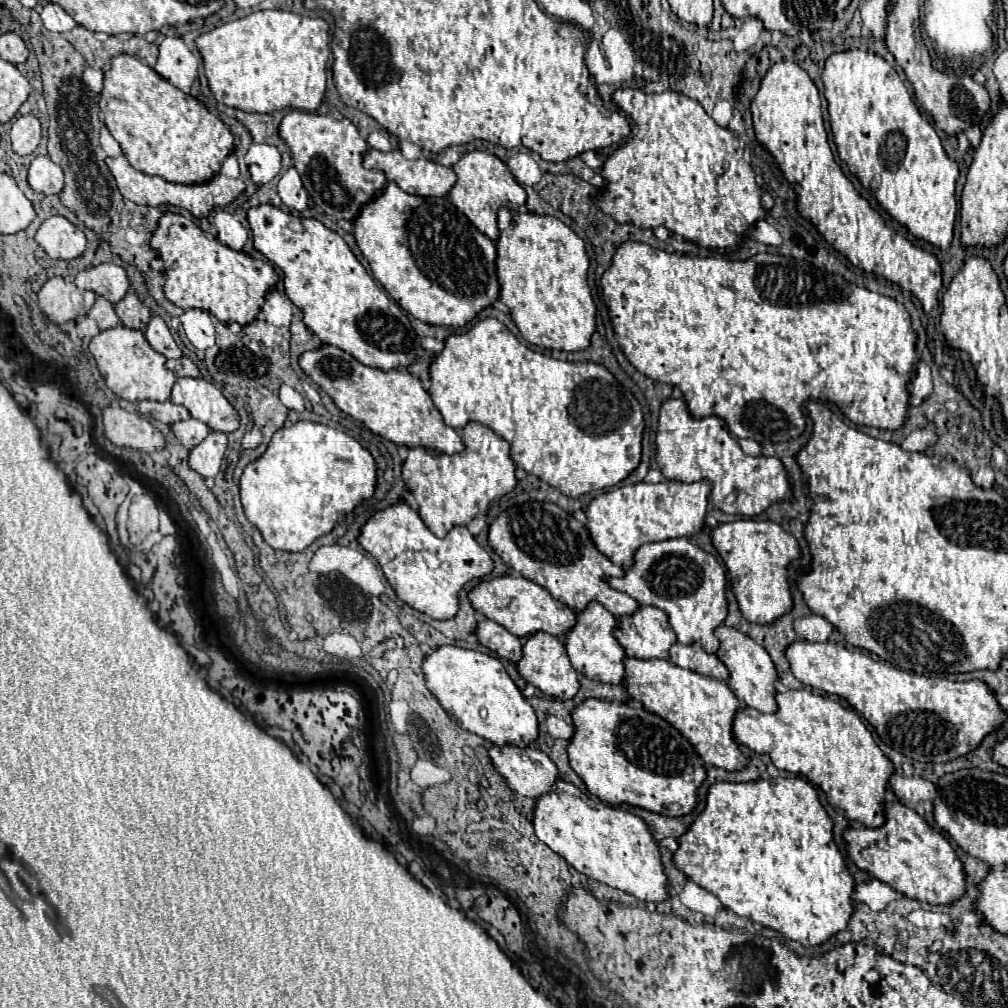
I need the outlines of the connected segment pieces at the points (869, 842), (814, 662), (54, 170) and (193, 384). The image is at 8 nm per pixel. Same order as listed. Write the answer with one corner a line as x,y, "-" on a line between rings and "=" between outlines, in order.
887,800
885,816
887,824
883,824
883,828
845,830
843,836
849,846
847,852
851,862
907,898
927,902
931,906
949,906
957,902
965,894
967,874
949,840
931,828
923,816
901,802
=
803,640
791,644
785,654
797,680
845,698
875,726
887,746
913,760
949,762
961,758
979,748
983,738
1007,720
995,692
983,680
951,682
917,676
887,662
877,662
865,652
851,652
837,642
=
37,156
31,162
27,180
33,190
51,196
51,194
59,194
63,190
65,174
63,174
63,168
59,164
55,164
49,156
=
177,378
171,400
183,404
193,418
205,422
211,430
229,434
239,428
239,412
215,384
203,378

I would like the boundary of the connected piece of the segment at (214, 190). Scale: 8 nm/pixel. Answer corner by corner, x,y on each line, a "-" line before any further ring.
125,156
107,158
107,166
109,166
111,174
115,176
117,188
119,188
119,192
123,194
125,200
131,200
131,202
141,204
141,206
159,206
159,204
179,206
179,208
189,210
195,218
207,218
213,210
229,206
235,198
239,198
239,196
245,192
245,182
243,182
241,178
229,178
229,176
223,176
223,174
217,174
211,182
205,182
205,184
183,186
183,184
165,182
165,180
159,178
159,176
149,176
149,174
143,174
143,172
135,170
135,168
127,162

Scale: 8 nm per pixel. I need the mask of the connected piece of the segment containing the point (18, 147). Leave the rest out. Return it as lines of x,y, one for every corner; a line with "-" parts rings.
19,116
11,128
13,150
21,156
35,152
41,140
41,122
35,116

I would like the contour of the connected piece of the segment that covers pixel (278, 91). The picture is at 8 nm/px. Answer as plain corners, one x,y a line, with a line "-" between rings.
259,10
201,34
197,38
197,48
205,62
209,90
213,92
217,102
225,106
243,112
269,114
283,108
315,112
323,104
327,88
327,60
331,54
329,26
323,18
303,18
285,10

